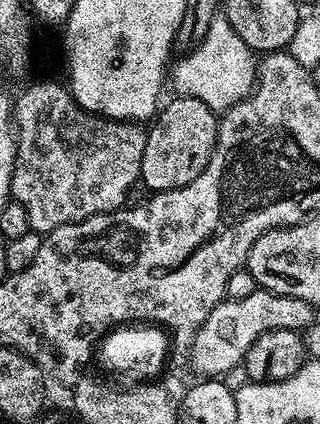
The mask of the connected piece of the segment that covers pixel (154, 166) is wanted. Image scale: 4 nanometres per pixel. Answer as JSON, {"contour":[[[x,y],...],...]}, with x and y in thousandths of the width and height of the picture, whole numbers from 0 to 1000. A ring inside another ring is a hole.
{"contour":[[[538,226],[538,238],[506,250],[469,288],[472,304],[456,307],[453,366],[441,375],[434,415],[444,434],[463,436],[463,448],[506,450],[516,446],[563,446],[653,384],[659,361],[672,354],[672,321],[684,307],[678,271],[628,233],[600,229]]]}

